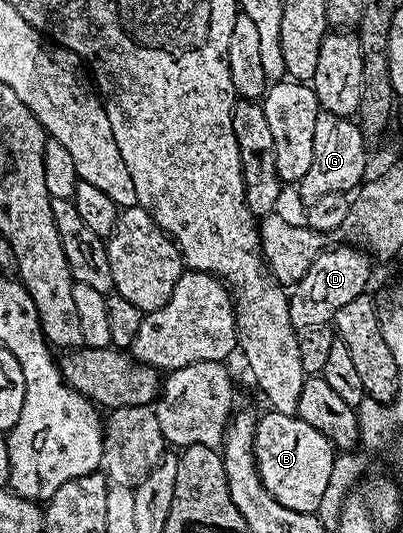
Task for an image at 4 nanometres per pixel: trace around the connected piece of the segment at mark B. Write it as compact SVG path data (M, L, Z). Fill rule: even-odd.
M267 410L267 415L259 418L256 422L254 434L254 461L258 464L258 476L268 493L280 505L292 509L296 513L315 514L323 500L324 489L327 488L328 477L331 476L332 465L336 456L336 448L324 433L312 429L303 419L297 415L285 415L279 411Z

